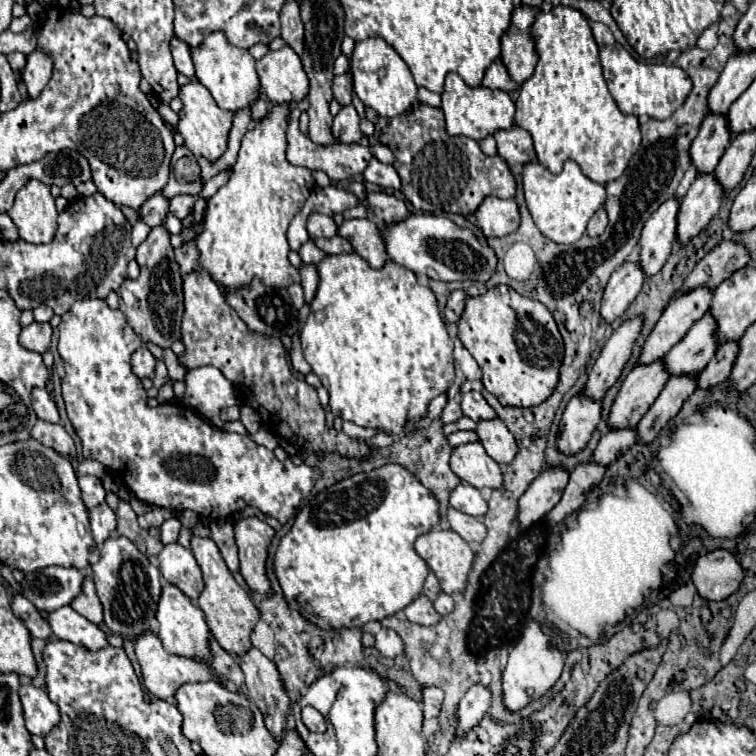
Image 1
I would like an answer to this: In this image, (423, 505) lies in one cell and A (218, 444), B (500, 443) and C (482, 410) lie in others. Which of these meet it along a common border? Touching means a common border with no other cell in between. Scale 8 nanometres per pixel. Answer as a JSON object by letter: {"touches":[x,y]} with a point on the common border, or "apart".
{"A":{"touches":[300,506]},"B":"apart","C":"apart"}

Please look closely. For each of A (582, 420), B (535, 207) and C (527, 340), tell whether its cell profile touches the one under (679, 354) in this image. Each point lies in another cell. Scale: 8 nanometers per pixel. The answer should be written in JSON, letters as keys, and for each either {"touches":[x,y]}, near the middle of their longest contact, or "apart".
{"A":"apart","B":"apart","C":"apart"}

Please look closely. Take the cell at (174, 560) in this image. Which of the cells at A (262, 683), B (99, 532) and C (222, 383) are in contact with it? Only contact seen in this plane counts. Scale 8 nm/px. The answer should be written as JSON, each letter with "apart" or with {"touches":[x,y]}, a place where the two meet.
{"A":"apart","B":"apart","C":"apart"}

